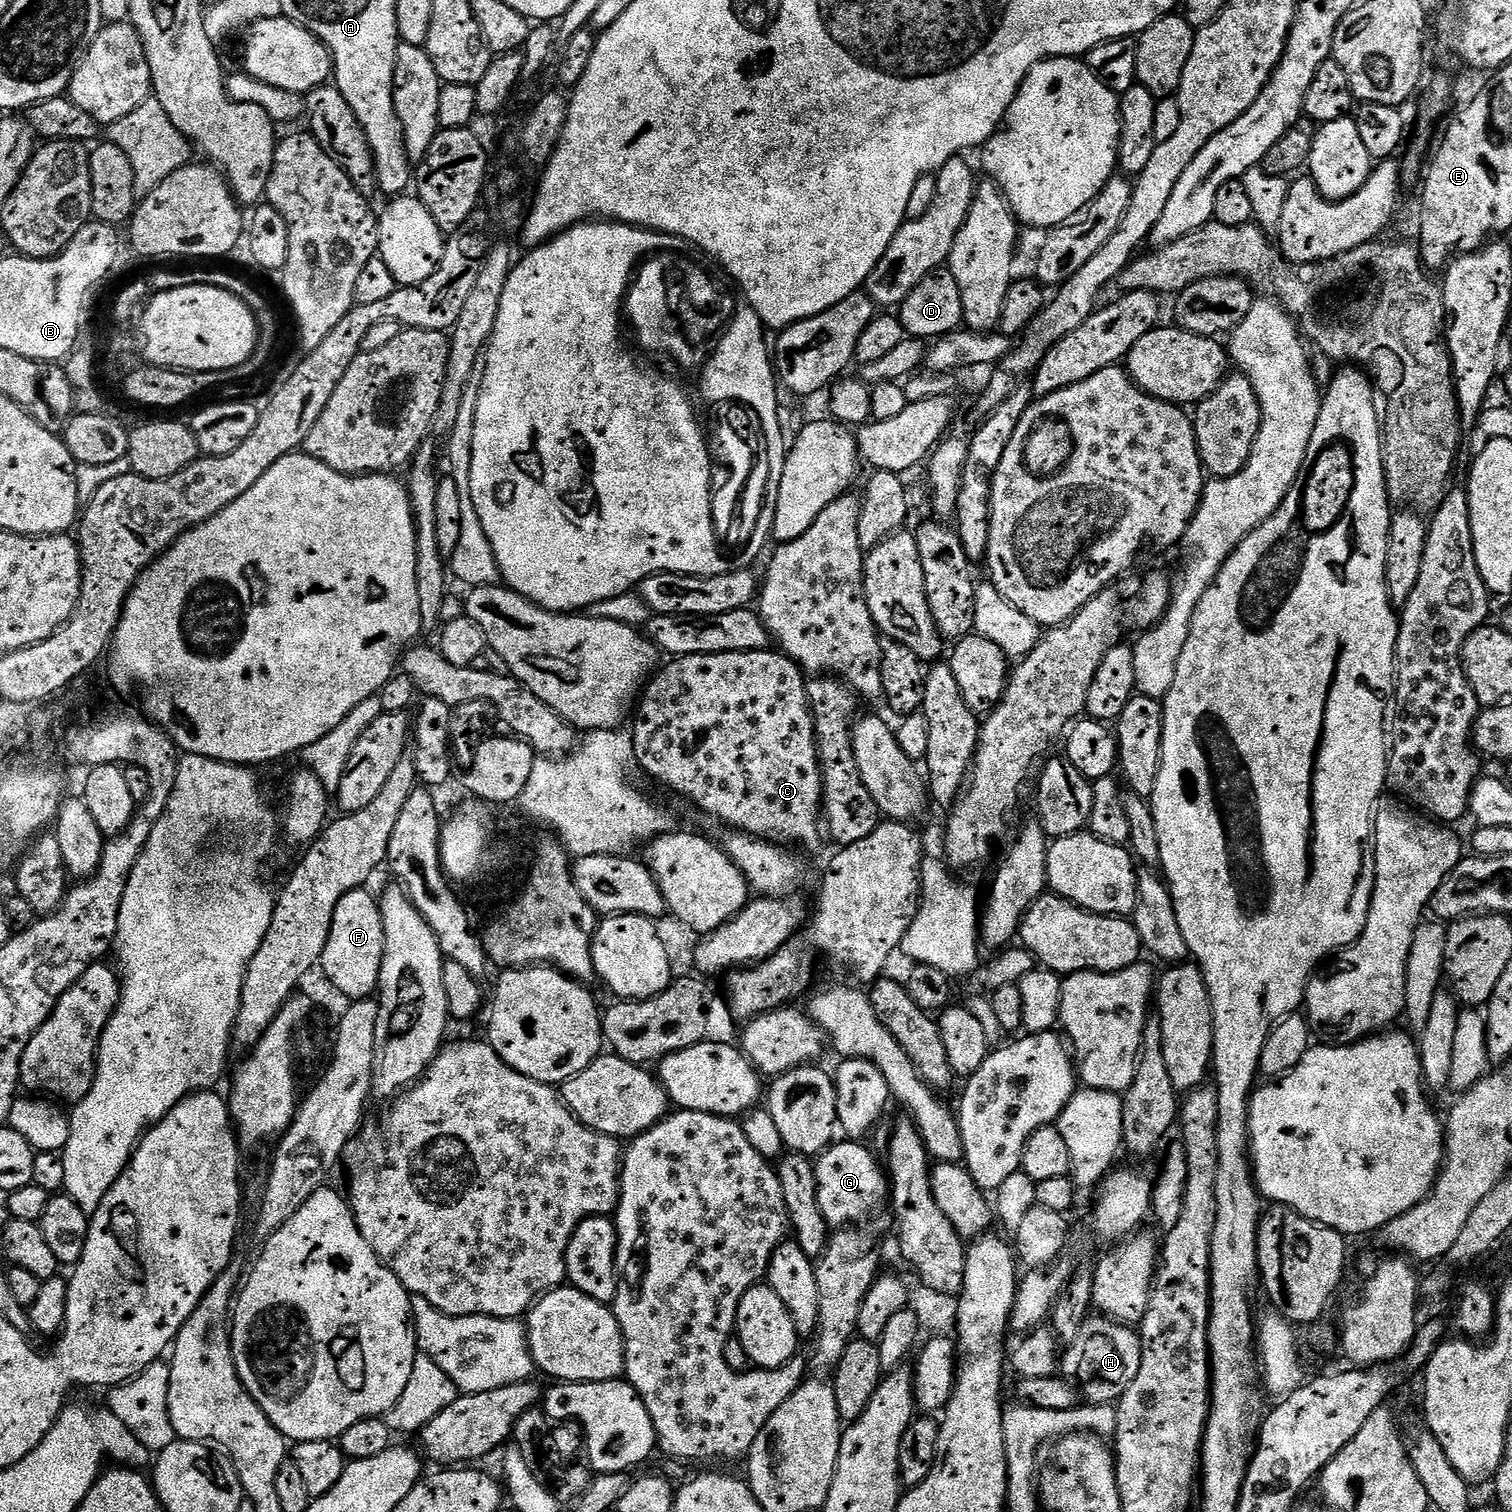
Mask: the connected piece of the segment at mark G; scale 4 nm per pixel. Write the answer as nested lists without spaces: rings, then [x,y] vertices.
[[[852,1138],[841,1139],[833,1142],[828,1148],[815,1157],[816,1178],[818,1182],[818,1210],[822,1210],[822,1218],[833,1229],[839,1230],[849,1226],[860,1226],[867,1216],[880,1212],[890,1204],[890,1181],[883,1163],[876,1161],[874,1153],[870,1152],[864,1142],[857,1142]]]

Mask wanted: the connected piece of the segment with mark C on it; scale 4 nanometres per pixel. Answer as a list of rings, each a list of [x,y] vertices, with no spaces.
[[[779,650],[694,654],[693,656],[677,656],[669,659],[667,663],[665,668],[663,665],[649,679],[634,712],[636,725],[631,725],[630,731],[638,768],[641,768],[646,775],[653,776],[658,783],[665,784],[670,791],[677,792],[682,799],[689,800],[694,807],[701,808],[706,815],[721,820],[726,826],[725,829],[745,832],[751,836],[758,836],[762,840],[787,842],[789,845],[801,844],[804,848],[814,847],[820,840],[820,832],[822,836],[824,779],[820,776],[816,727],[812,717],[812,705],[808,702],[808,686],[804,669]]]

